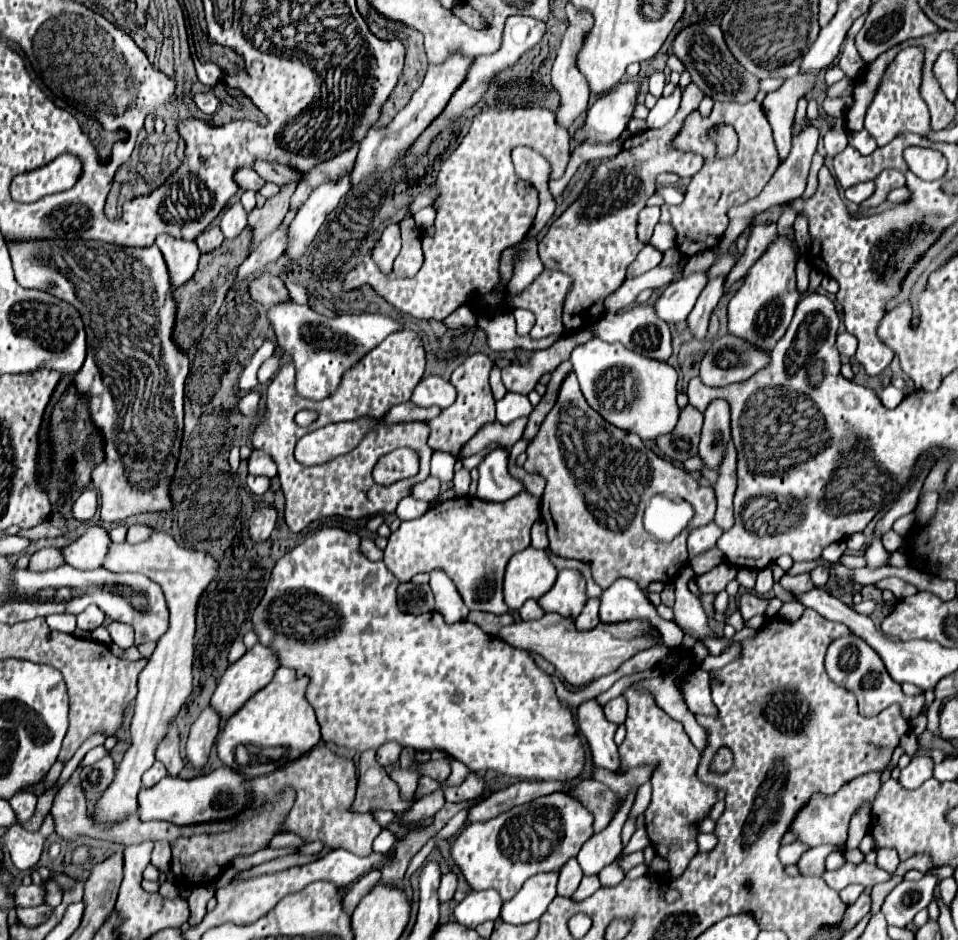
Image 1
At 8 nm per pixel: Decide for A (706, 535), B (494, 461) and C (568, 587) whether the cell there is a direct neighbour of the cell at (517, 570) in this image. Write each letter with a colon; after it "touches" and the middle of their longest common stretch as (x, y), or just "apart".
A: apart
B: apart
C: touches (549, 588)

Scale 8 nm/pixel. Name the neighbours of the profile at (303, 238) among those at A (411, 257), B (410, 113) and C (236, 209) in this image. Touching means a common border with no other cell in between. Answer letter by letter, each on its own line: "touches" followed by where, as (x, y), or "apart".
A: apart
B: touches (350, 176)
C: apart

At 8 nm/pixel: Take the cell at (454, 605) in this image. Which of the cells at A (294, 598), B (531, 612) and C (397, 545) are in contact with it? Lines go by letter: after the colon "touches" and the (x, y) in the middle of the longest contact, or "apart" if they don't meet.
A: touches (445, 620)
B: apart
C: touches (453, 585)

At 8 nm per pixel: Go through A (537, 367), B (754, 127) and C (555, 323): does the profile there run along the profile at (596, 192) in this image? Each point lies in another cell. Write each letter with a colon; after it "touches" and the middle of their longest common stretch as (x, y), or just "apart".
A: touches (575, 332)
B: touches (688, 151)
C: touches (567, 294)

